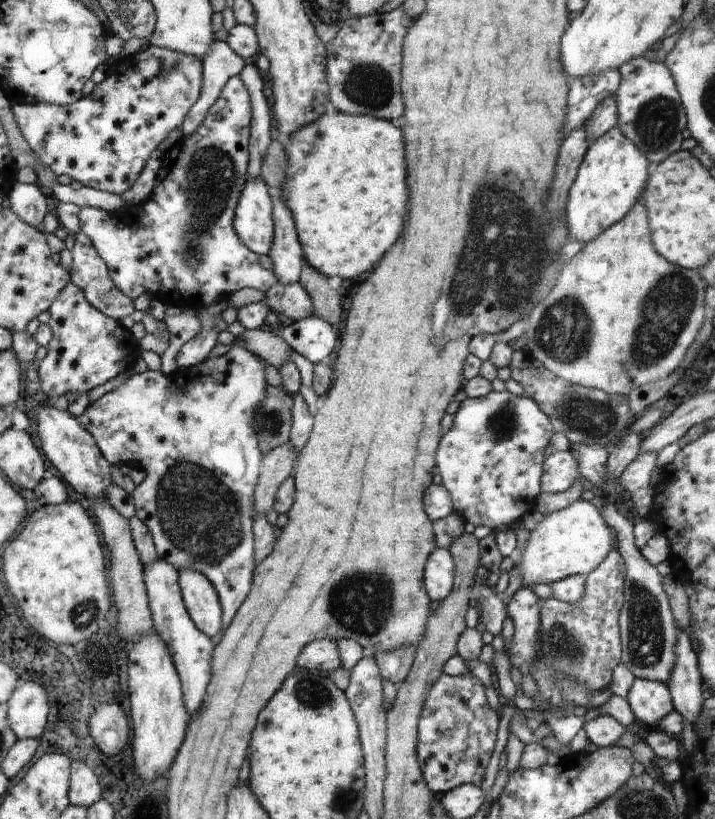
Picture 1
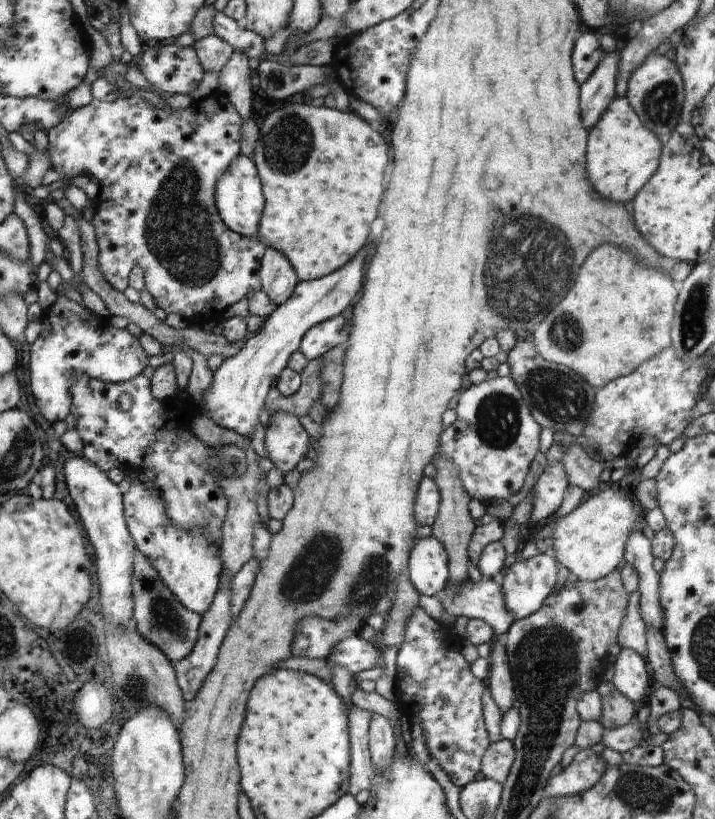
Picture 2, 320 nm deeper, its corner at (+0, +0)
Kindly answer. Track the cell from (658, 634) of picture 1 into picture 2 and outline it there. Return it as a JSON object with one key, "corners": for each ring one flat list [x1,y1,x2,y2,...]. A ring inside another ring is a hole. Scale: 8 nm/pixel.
{"corners":[[576,443,568,445,564,464,572,486,580,486,586,494,598,486,600,474,605,469,604,461,592,459,584,446]]}

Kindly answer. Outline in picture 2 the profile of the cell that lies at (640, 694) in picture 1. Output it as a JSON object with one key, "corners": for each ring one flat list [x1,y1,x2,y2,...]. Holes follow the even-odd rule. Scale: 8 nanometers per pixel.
{"corners":[[621,647,616,661,613,662,613,667,614,675,611,682,613,683,614,688,618,689,624,696,627,696,632,700,632,702,643,703,646,690,648,690,648,687,651,684,648,680,652,677,646,660,644,660,635,650]]}

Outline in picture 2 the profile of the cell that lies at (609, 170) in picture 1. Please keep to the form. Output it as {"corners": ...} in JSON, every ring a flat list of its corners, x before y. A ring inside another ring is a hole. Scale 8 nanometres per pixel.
{"corners":[[615,97,602,118,589,130,587,139,587,177,592,188,606,200,625,203,634,200,638,191,656,172,663,141,640,120,626,97]]}

